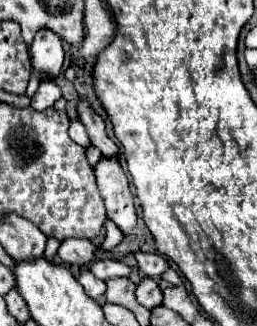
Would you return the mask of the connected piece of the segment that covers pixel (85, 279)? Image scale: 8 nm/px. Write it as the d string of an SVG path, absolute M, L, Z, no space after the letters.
M82 272L82 274L80 274L80 278L78 278L78 282L84 286L84 290L86 290L86 294L88 294L90 298L98 300L98 304L102 304L102 302L104 302L106 284L104 284L102 280L94 278L90 272Z

